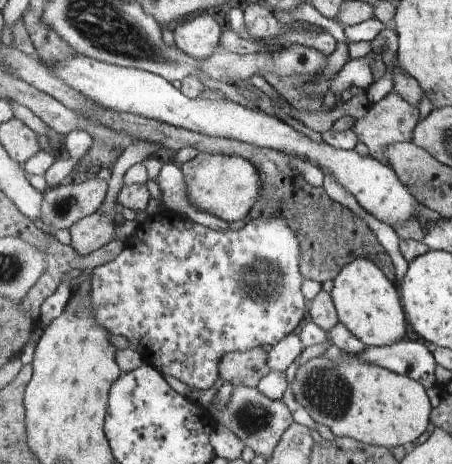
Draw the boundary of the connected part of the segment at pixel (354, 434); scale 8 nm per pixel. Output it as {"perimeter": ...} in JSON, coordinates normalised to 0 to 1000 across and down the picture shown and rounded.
{"perimeter":[[[719,765],[686,776],[659,795],[644,841],[704,916],[730,918],[746,942],[788,944],[836,963],[912,957],[954,912],[956,875],[938,830],[819,784],[801,767],[765,767],[752,780]]]}

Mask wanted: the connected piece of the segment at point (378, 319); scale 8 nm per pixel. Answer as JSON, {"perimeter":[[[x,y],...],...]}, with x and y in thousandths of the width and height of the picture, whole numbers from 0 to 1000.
{"perimeter":[[[796,556],[765,571],[741,599],[741,619],[732,631],[754,696],[765,698],[783,720],[801,728],[814,748],[852,746],[892,733],[900,683],[885,659],[887,638],[881,638],[872,612],[821,558]]]}

